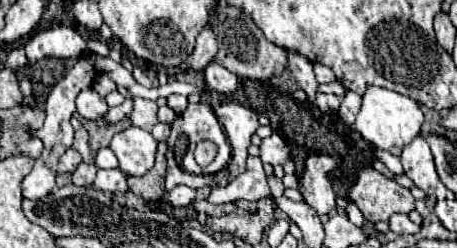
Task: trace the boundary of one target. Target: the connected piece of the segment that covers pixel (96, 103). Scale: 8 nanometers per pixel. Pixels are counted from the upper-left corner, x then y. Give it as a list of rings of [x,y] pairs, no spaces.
[[[91,87],[89,89],[83,89],[79,95],[77,95],[77,113],[85,119],[101,119],[105,113],[107,113],[107,103],[103,97],[99,97],[97,91],[93,91]]]

